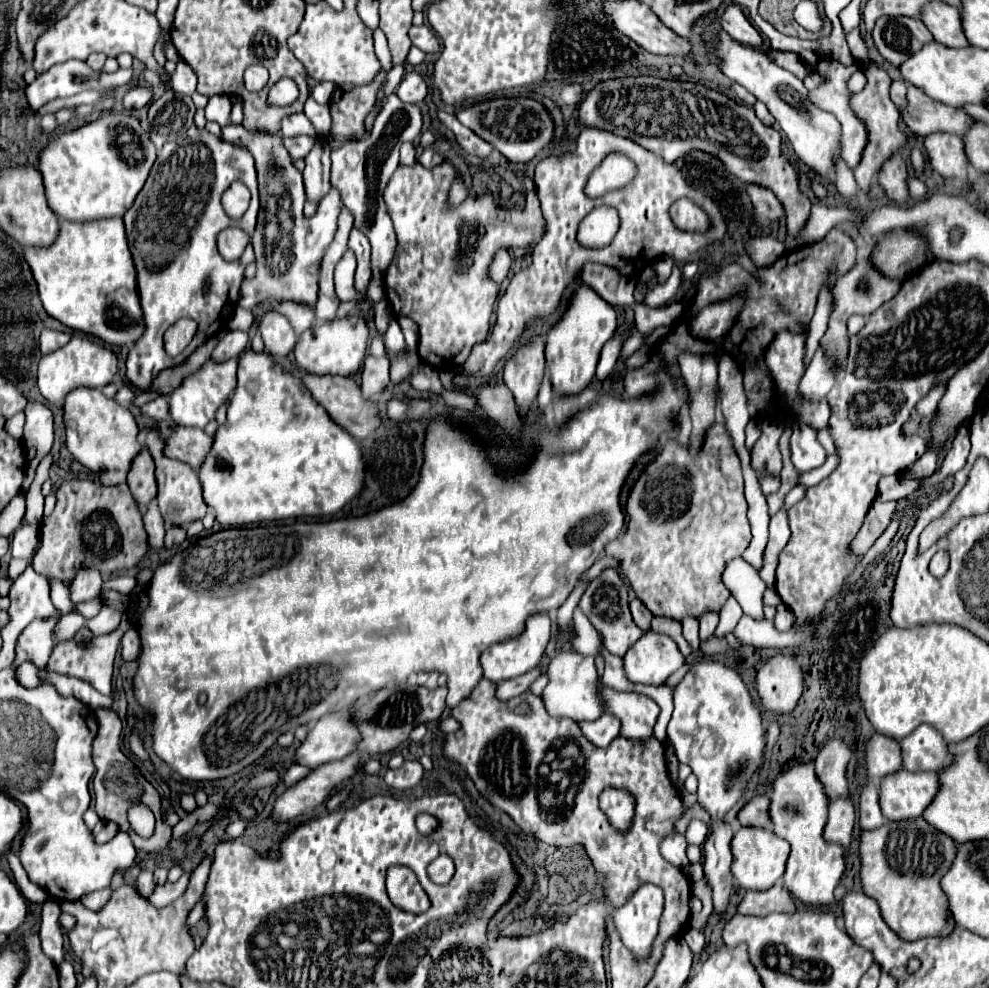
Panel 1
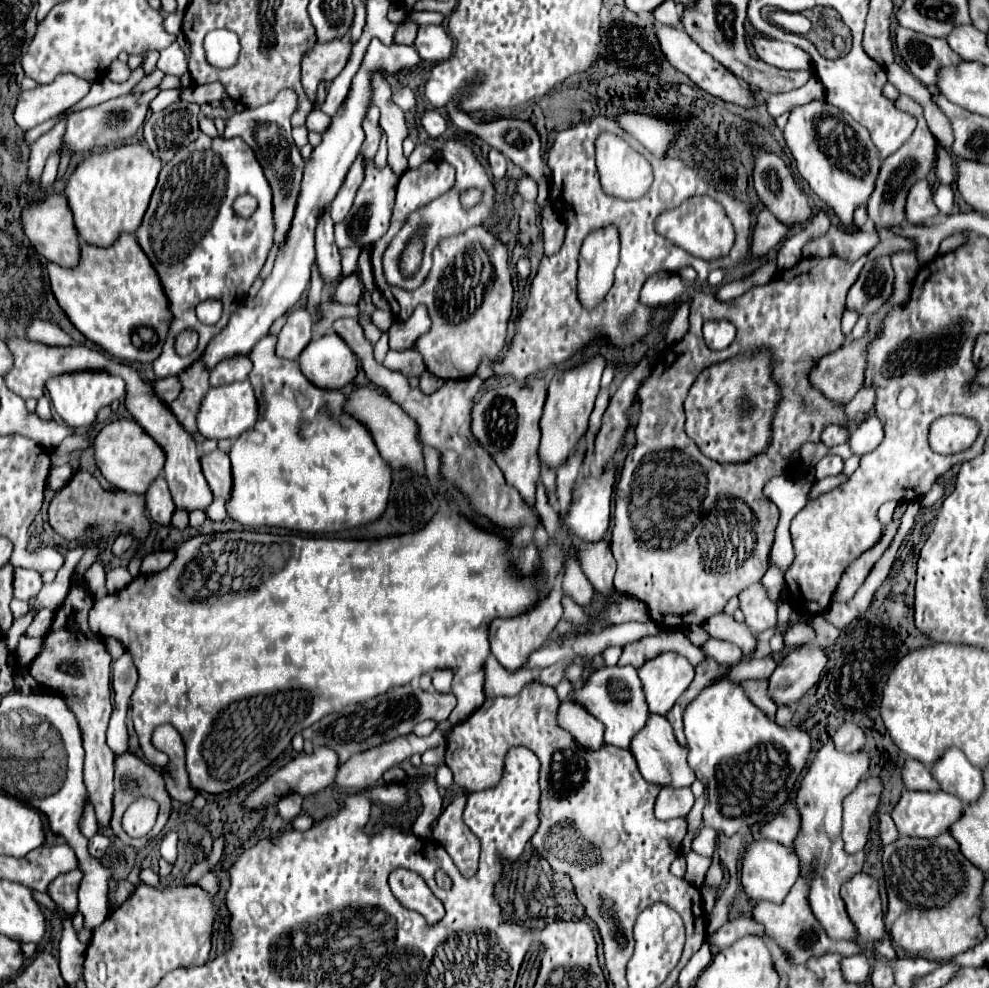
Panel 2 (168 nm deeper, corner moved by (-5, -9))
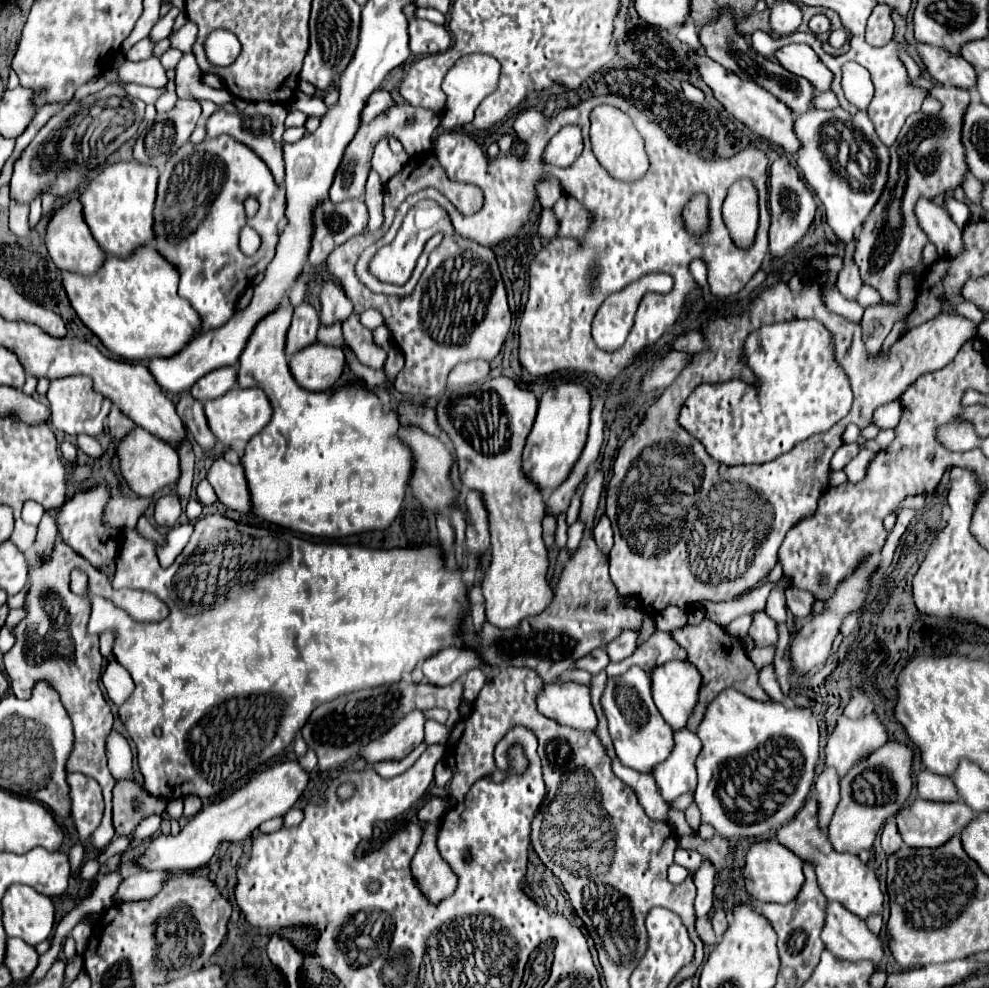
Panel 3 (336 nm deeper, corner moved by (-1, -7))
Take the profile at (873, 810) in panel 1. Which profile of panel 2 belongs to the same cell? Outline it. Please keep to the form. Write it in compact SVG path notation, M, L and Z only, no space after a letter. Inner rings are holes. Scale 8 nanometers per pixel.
M883 813L879 817L879 835L881 835L883 845L889 845L889 843L893 843L899 837L897 827L895 827L895 823L893 823L893 819L891 819L889 813Z

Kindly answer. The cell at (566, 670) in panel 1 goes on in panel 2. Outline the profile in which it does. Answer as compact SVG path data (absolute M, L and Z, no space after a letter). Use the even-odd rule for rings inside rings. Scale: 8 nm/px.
M615 665L615 667L603 667L593 671L593 675L587 677L583 687L575 691L573 699L581 703L593 717L597 717L605 725L605 733L613 737L613 739L605 739L605 743L621 747L621 749L631 749L633 735L637 735L637 731L641 731L641 727L645 727L649 719L649 709L645 703L637 669L629 665L625 667Z

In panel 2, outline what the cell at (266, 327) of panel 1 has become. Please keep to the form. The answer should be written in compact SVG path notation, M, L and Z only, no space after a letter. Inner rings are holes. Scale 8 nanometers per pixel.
M295 309L285 327L279 333L279 341L277 341L277 355L289 361L295 361L299 357L299 353L307 347L307 343L311 341L311 327L313 327L313 317L309 315L307 309Z

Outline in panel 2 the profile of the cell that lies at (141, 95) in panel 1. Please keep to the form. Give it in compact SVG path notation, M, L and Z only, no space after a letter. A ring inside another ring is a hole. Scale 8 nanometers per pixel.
M157 87L151 91L145 91L145 93L127 93L127 95L115 97L115 99L109 99L105 103L87 107L79 113L71 113L67 119L67 131L63 135L59 153L69 151L71 155L75 155L75 153L89 153L93 149L109 149L109 147L123 145L125 139L131 139L141 129L149 103L157 93L159 93Z

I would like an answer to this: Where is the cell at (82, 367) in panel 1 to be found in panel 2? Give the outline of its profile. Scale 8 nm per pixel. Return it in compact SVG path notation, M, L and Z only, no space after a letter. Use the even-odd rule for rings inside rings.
M79 371L73 375L63 375L63 377L55 377L47 383L47 391L51 397L51 403L57 411L57 415L73 429L79 427L91 427L97 419L97 413L111 405L111 401L121 399L125 393L125 383L121 381L121 377L115 375L107 375L107 373L97 373L97 371Z

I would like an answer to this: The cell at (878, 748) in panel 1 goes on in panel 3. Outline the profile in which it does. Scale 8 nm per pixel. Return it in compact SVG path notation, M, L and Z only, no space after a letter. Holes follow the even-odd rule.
M923 769L917 777L917 793L927 801L957 801L957 791L953 791L951 777L935 775Z

